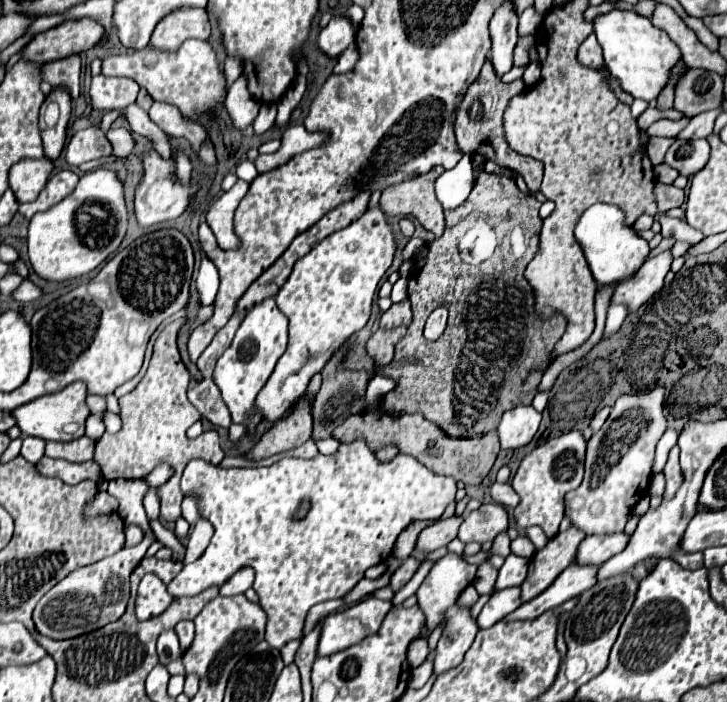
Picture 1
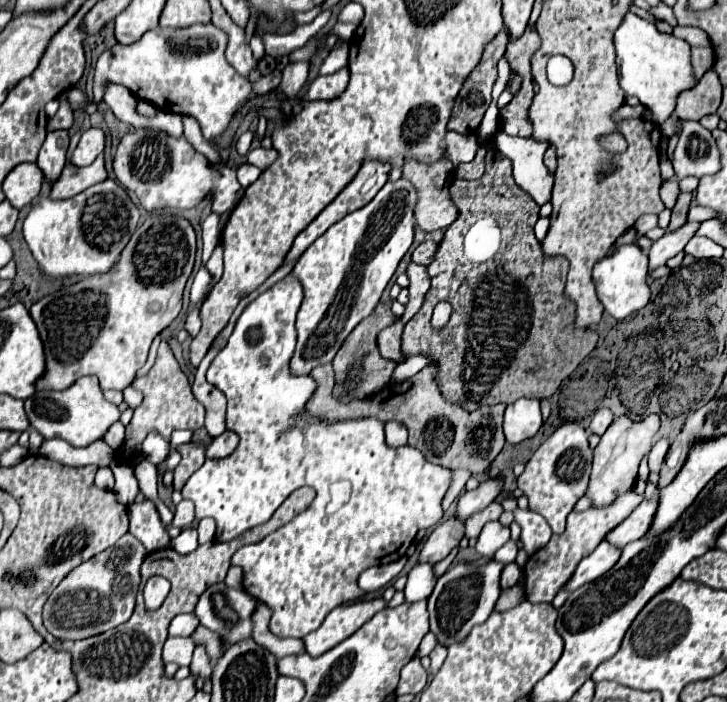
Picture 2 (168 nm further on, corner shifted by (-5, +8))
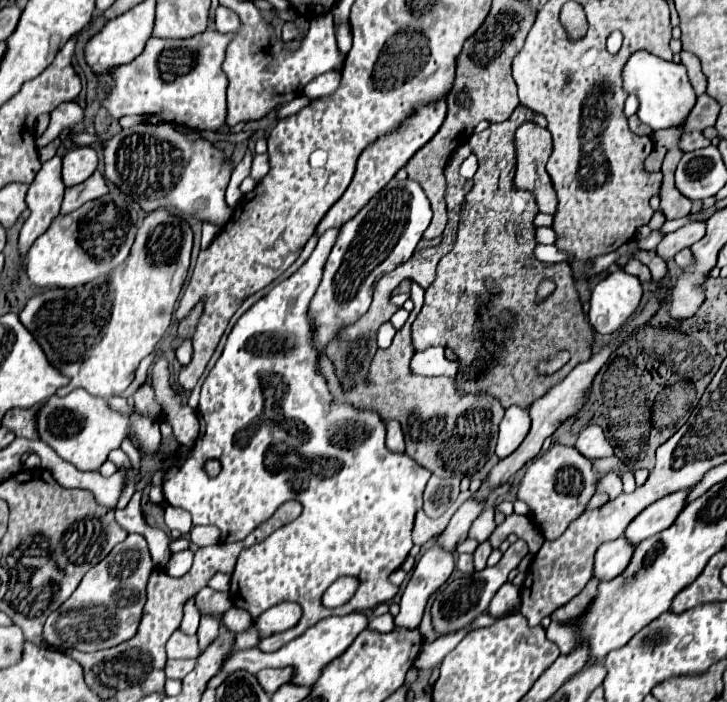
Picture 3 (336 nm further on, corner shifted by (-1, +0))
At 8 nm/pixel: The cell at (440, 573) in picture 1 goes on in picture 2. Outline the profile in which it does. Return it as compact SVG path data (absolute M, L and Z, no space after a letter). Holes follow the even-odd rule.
M429 631L429 633L427 633L427 635L425 635L425 637L422 639L422 642L417 650L418 656L420 658L428 656L436 644L437 638L435 637L435 634Z

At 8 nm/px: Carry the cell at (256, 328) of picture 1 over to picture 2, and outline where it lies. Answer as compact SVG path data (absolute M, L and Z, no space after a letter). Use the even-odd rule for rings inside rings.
M287 275L251 301L237 319L227 345L217 353L207 369L207 381L227 397L225 425L227 431L237 433L241 439L229 457L206 459L203 467L197 469L181 489L183 499L191 499L195 503L197 519L213 517L217 521L219 541L231 541L237 537L237 531L247 531L255 525L267 523L283 499L287 499L295 489L315 489L317 497L305 511L295 515L277 531L269 533L259 543L245 545L231 559L233 565L243 569L243 589L253 599L273 607L269 625L271 633L277 637L297 639L315 631L335 607L365 595L365 591L357 587L361 571L379 565L383 559L389 563L403 557L421 529L429 529L441 521L441 499L447 491L447 483L451 481L449 469L429 463L415 447L405 445L391 449L385 443L383 423L375 417L325 423L307 411L307 401L315 393L315 381L311 375L293 375L289 367L297 343L295 317L301 301L303 287L299 279ZM341 479L351 483L351 497L339 511L329 515L329 487Z

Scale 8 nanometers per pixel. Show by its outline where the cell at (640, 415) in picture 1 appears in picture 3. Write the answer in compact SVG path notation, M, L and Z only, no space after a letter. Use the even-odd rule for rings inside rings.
M615 471L605 473L597 481L597 493L605 493L605 495L609 495L609 499L619 497L623 493L623 479L621 479L621 475L617 475Z

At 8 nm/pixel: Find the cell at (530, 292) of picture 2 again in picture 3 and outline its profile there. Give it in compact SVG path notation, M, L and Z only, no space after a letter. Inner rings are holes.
M519 105L507 121L503 121L503 123L491 123L485 131L473 133L473 135L469 137L467 145L471 147L471 151L473 151L473 153L477 155L477 159L479 159L479 169L477 169L477 173L475 173L475 177L473 177L473 189L467 193L467 197L465 197L465 201L463 201L461 221L459 221L459 229L457 229L457 241L455 241L453 249L439 261L439 265L437 265L437 277L435 277L435 281L427 287L423 309L419 311L419 315L417 315L417 319L415 319L413 327L411 327L411 339L413 339L415 351L423 351L423 349L427 349L427 347L431 347L431 345L451 347L451 349L455 351L457 363L459 363L459 373L457 373L457 377L455 377L455 387L459 387L459 391L463 391L463 395L467 395L467 393L487 393L487 395L493 395L495 399L499 399L501 405L503 405L505 409L511 407L511 405L519 405L519 407L523 407L523 409L529 409L529 405L535 403L535 399L543 397L551 387L555 387L557 383L561 383L561 381L571 373L571 369L573 369L575 365L587 361L587 359L593 355L593 351L591 351L591 345L593 345L593 327L585 321L583 307L581 307L579 297L577 297L577 291L575 291L575 287L573 287L571 269L569 269L569 265L567 265L565 261L563 261L563 263L553 263L553 265L551 265L551 263L543 263L543 261L537 261L537 259L535 259L533 247L535 247L537 241L535 241L535 225L533 225L533 219L535 219L535 215L537 215L539 209L534 195L532 195L531 192L515 189L515 187L513 187L512 181L513 177L515 177L513 133L515 133L515 129L517 129L523 121L527 121L527 119L533 119L531 109ZM487 279L491 279L491 281L499 287L499 293L497 293L497 295L493 295L493 293L489 293L489 291L485 289L485 281L487 281ZM543 281L553 281L553 283L555 283L555 291L553 291L549 297L545 297L543 301L537 301L537 287L539 287ZM559 351L569 351L571 359L569 359L555 375L539 375L539 373L535 373L535 367L537 367L543 359L553 359Z

